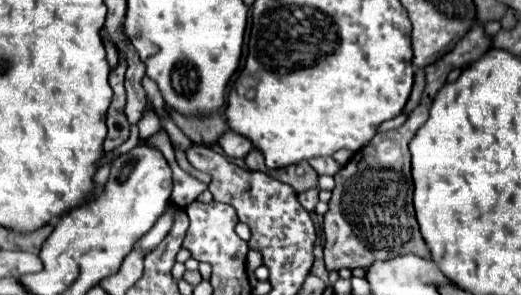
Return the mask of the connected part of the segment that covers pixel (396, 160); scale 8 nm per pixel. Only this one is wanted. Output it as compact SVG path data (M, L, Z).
M472 26L472 30L468 30L468 34L464 34L464 38L448 54L444 54L444 58L426 68L426 90L422 102L416 106L410 118L398 130L376 134L368 146L358 150L352 160L336 172L336 188L332 190L332 198L328 202L330 210L324 216L324 262L328 270L368 268L372 262L392 260L402 254L430 258L430 250L418 230L420 226L416 222L412 204L414 186L410 176L408 142L428 120L430 106L440 88L446 84L450 70L468 66L490 48L492 38L484 32L484 26Z

